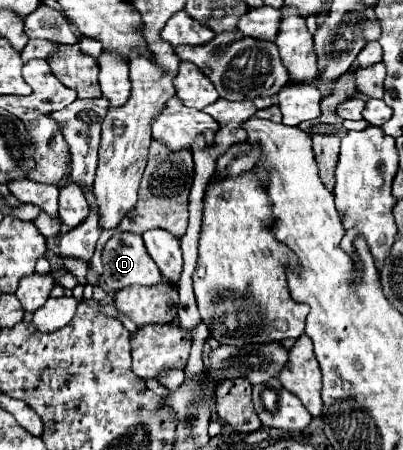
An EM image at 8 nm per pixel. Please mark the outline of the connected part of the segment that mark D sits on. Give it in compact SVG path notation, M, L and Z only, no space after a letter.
M116 231L102 249L102 283L120 291L128 285L156 285L162 281L160 269L146 253L140 235Z

